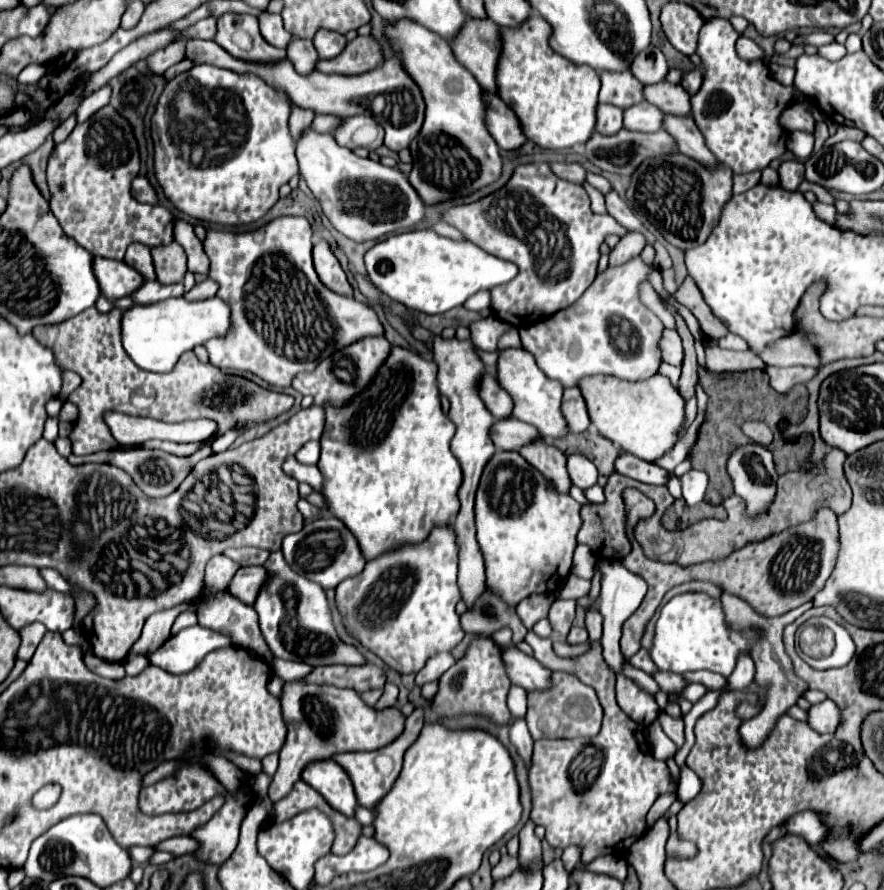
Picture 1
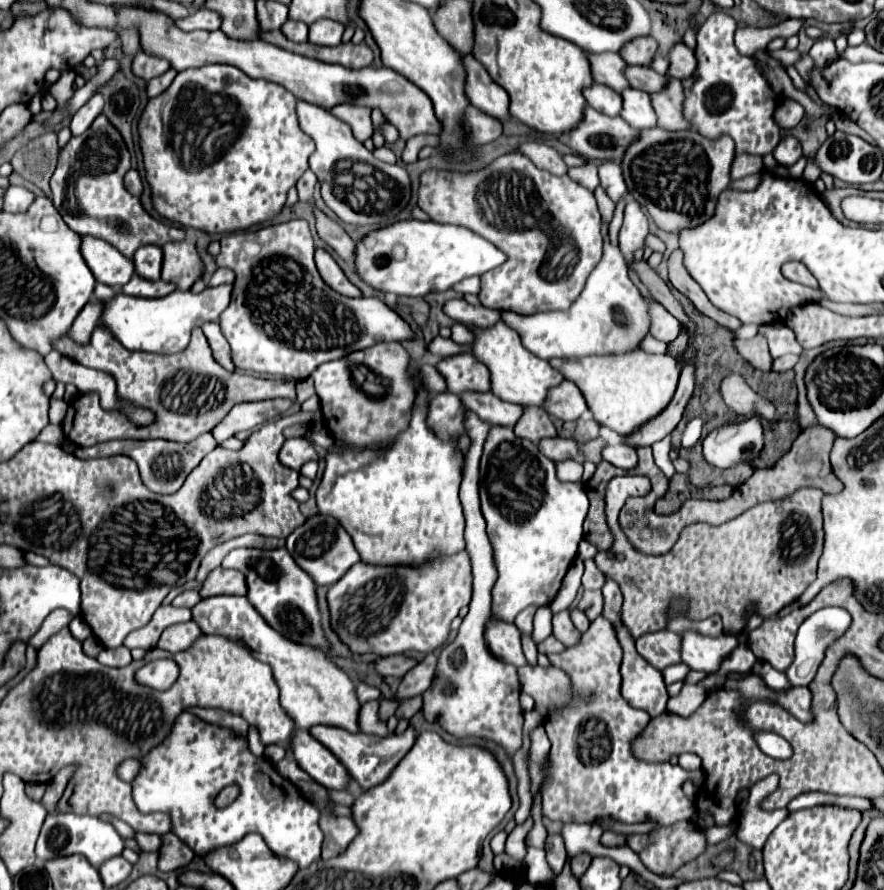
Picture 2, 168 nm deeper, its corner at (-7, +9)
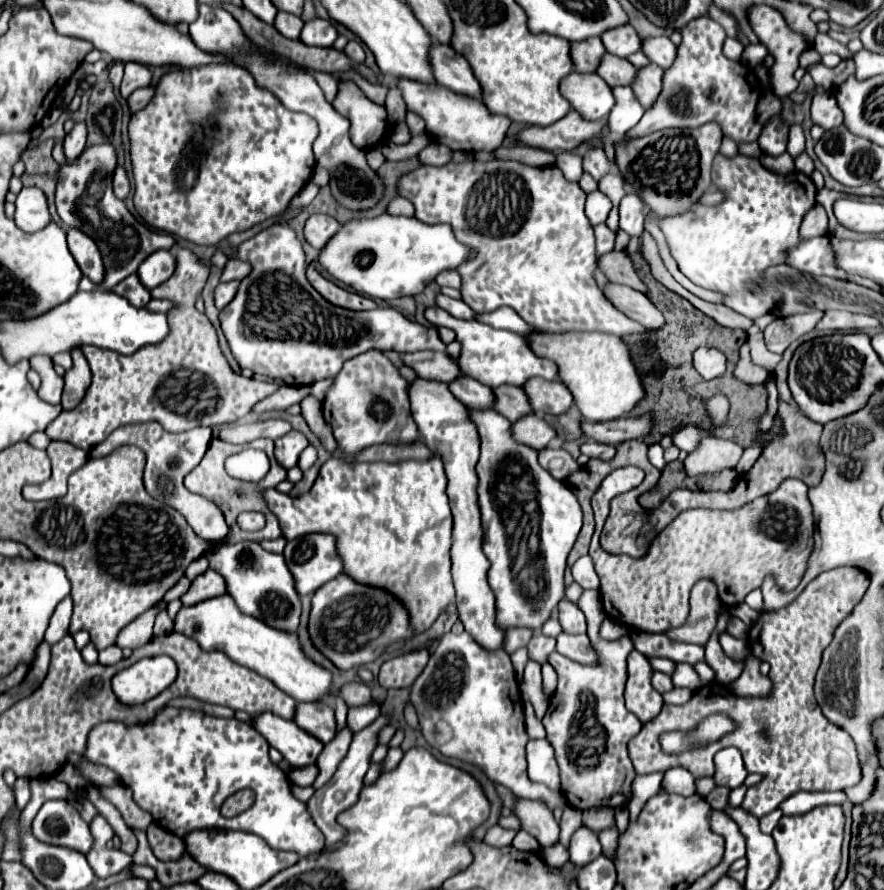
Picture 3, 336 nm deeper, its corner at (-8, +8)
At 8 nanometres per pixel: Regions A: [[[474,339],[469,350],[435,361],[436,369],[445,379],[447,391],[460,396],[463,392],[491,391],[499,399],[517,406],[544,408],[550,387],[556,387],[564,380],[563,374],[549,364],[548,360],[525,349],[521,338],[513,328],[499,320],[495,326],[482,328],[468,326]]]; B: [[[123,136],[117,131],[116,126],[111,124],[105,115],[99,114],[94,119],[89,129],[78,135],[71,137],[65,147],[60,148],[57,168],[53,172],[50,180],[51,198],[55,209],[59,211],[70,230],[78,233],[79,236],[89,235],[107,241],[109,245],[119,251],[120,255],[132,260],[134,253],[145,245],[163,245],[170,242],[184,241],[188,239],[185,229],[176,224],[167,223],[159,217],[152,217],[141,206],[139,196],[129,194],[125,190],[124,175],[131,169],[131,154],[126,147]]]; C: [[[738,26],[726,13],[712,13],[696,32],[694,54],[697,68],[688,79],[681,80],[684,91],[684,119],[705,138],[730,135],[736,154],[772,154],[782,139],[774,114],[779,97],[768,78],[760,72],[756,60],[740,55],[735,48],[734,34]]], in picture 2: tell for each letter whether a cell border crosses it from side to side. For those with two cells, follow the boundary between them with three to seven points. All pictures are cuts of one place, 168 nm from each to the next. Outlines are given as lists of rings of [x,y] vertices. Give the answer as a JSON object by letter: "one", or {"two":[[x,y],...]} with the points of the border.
{"A":{"two":[[467,350],[486,366],[490,390]]},"B":"one","C":"one"}

